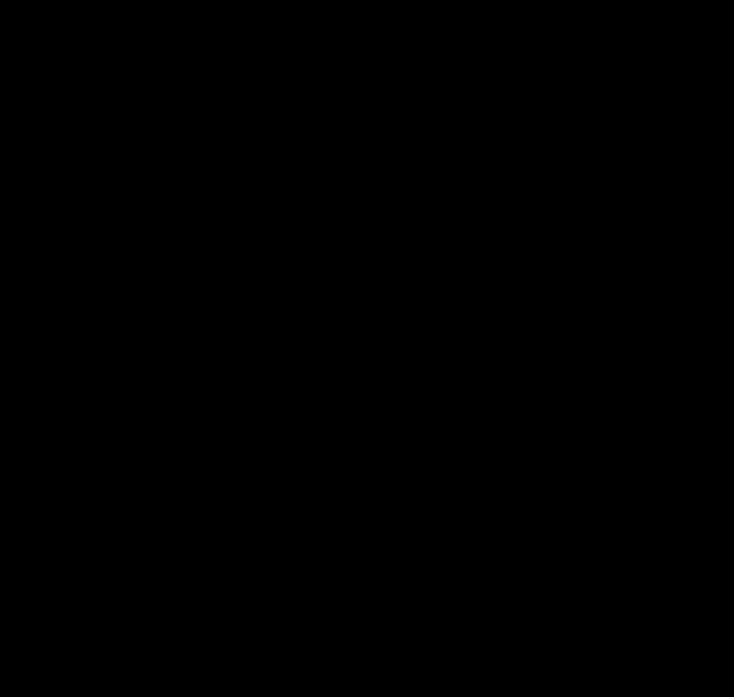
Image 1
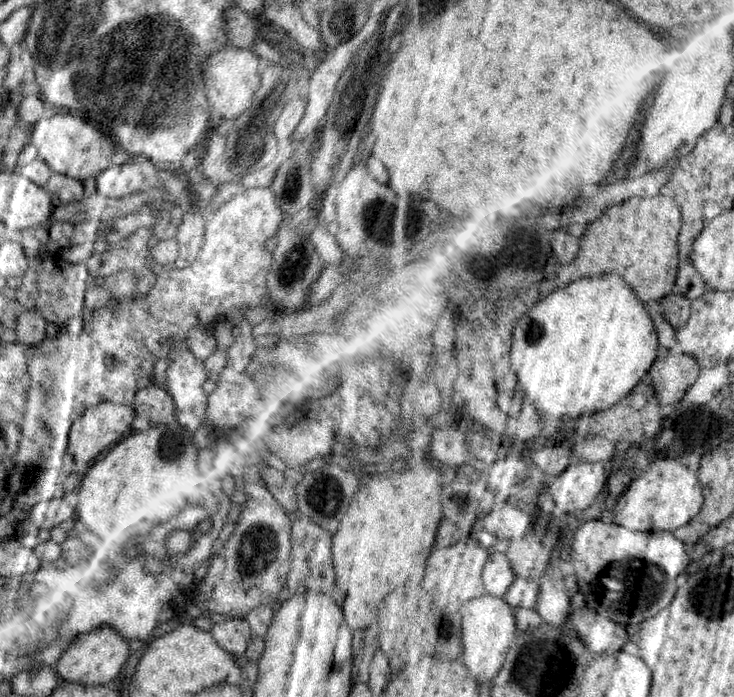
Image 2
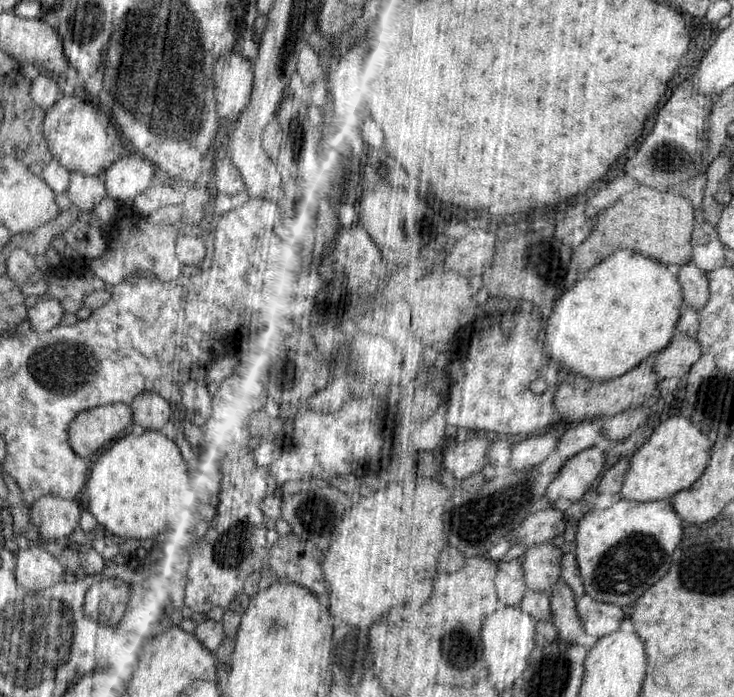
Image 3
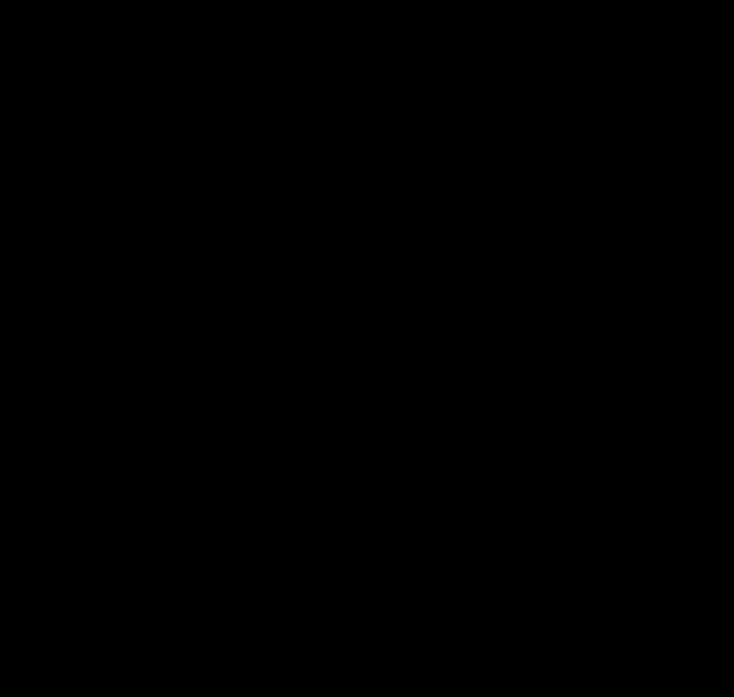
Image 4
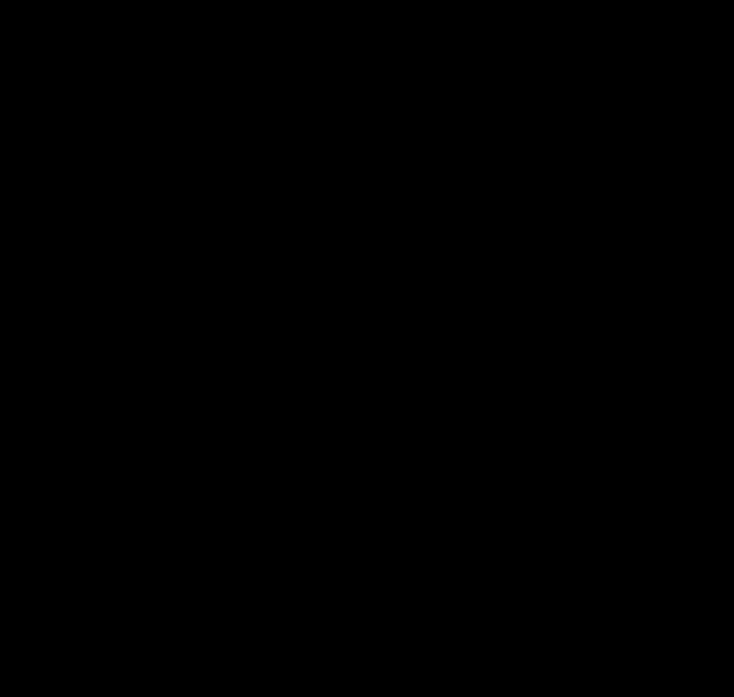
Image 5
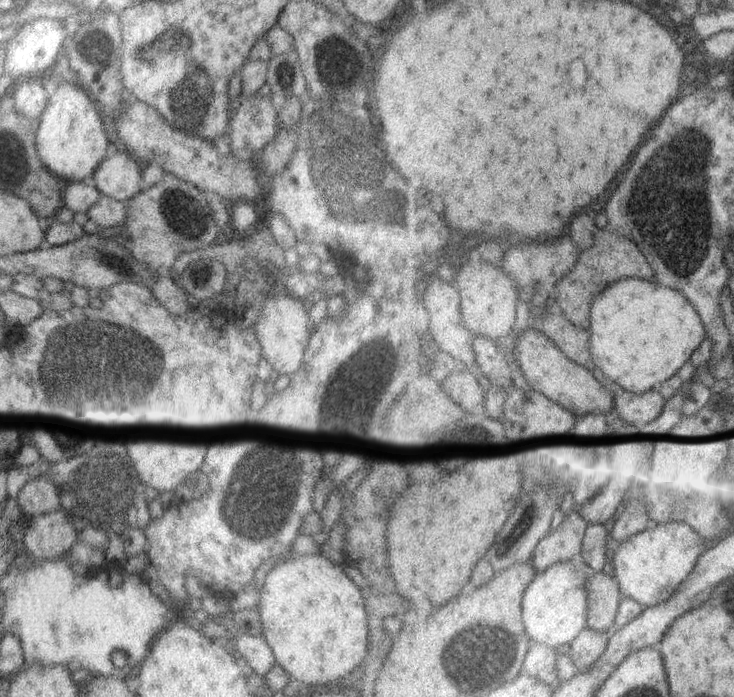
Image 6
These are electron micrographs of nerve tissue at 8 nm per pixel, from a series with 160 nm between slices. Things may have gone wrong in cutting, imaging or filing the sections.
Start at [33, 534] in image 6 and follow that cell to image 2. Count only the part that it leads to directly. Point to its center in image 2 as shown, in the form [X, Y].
[9, 559]

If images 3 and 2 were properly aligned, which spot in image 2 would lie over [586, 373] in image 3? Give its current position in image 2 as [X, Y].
[582, 392]

